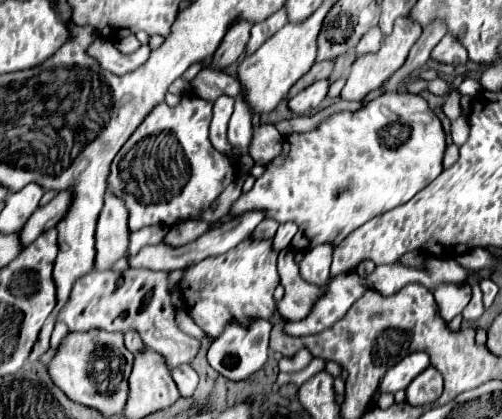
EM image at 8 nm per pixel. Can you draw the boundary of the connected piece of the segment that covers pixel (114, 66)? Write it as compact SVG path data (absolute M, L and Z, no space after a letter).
M97 39L89 49L87 53L91 57L95 57L103 69L111 71L113 75L127 75L131 71L135 71L137 67L141 67L147 59L149 59L149 53L151 49L147 45L143 45L141 49L137 49L135 53L131 55L123 55L115 49L115 45L107 39Z

